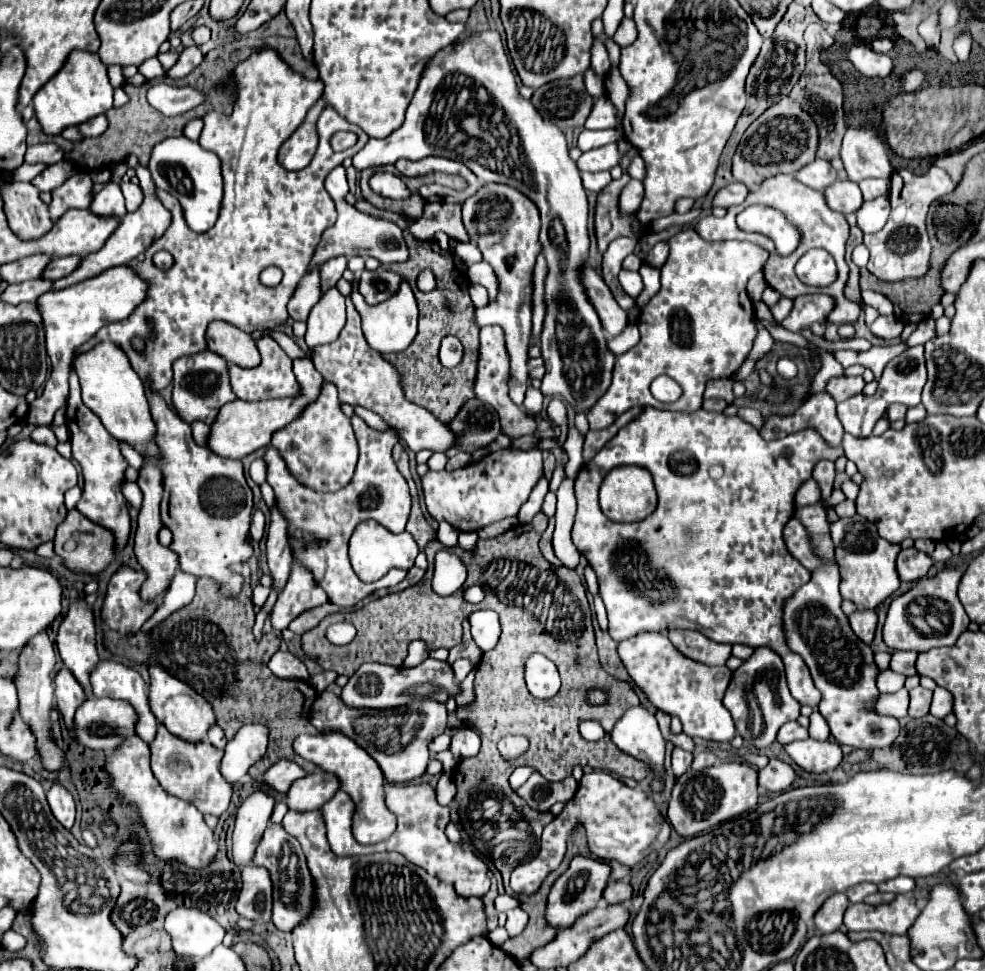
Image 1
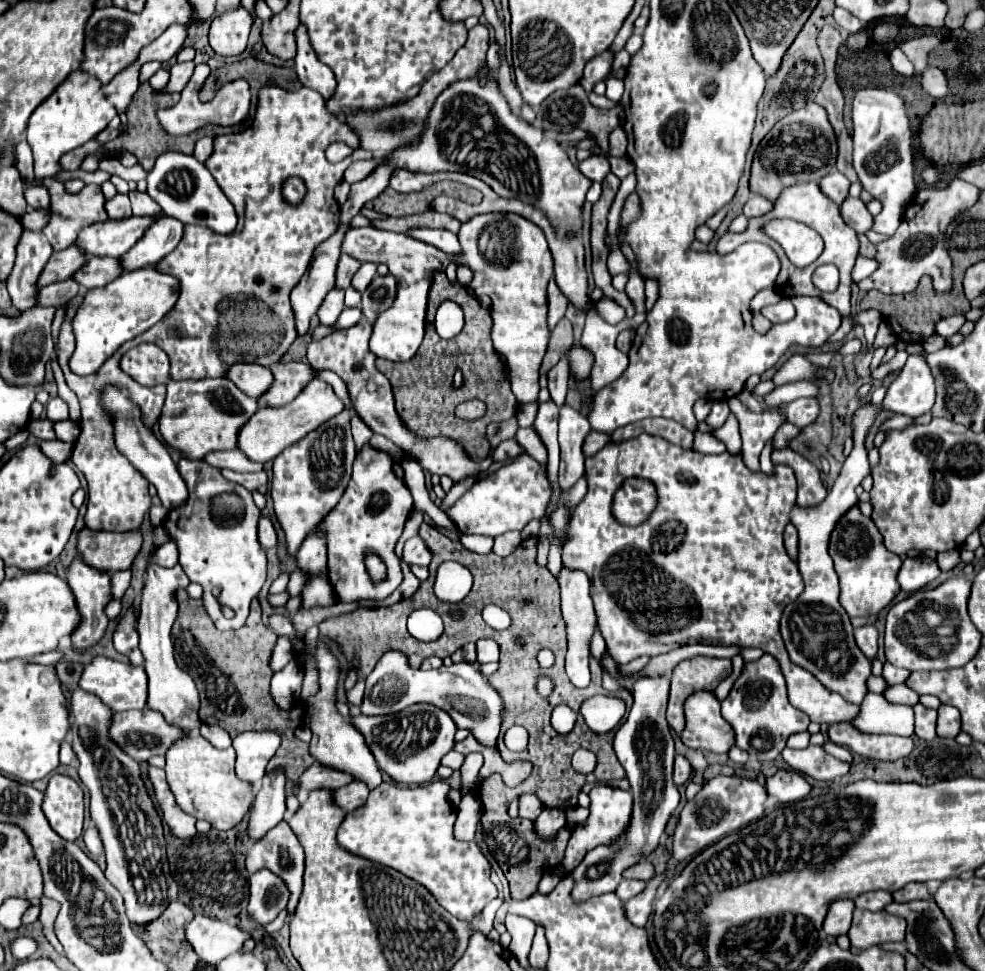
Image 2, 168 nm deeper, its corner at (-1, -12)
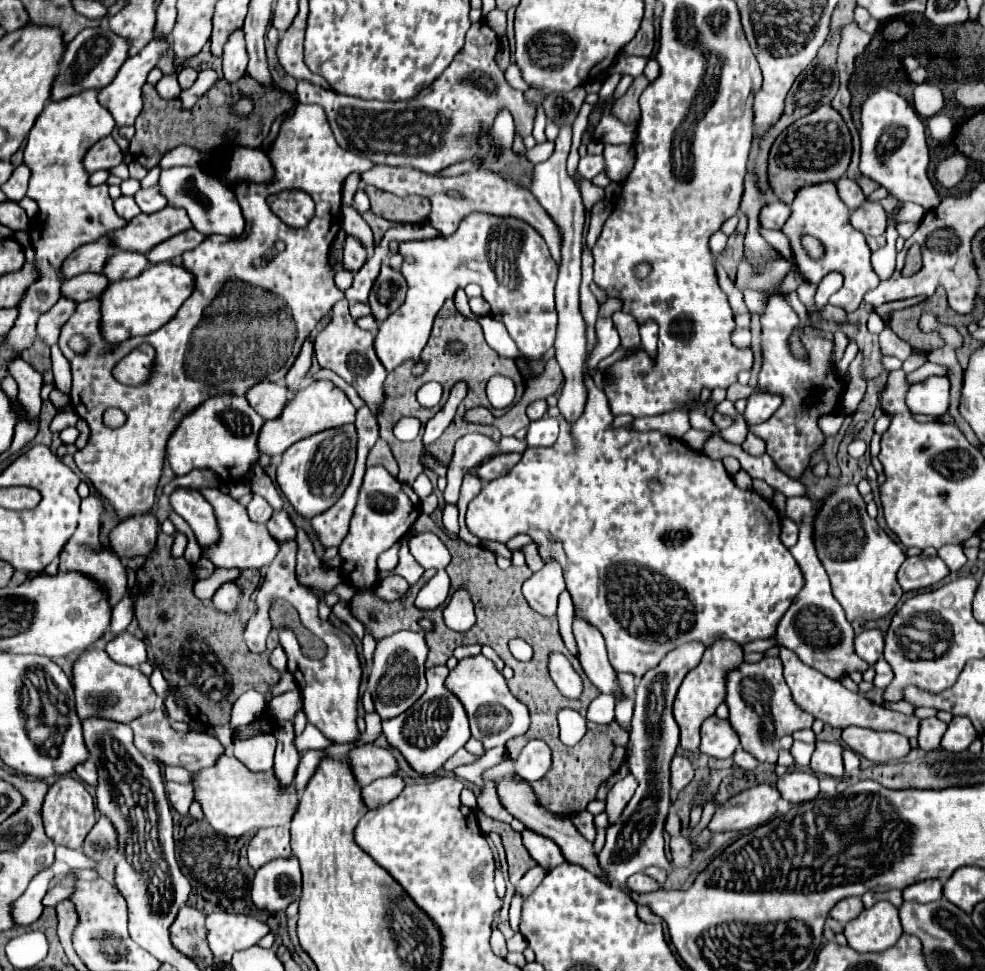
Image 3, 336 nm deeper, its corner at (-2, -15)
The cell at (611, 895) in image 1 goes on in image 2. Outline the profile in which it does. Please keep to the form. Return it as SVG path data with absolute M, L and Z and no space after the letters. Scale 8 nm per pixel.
M623 879L621 885L617 887L617 895L623 899L623 901L629 901L631 897L639 895L643 889L645 889L645 881L637 881L637 879Z

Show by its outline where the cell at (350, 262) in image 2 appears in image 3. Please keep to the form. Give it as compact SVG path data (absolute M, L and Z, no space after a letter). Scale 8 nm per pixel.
M348 236L346 242L344 242L344 256L342 256L342 266L344 266L344 270L356 274L356 272L364 266L366 256L368 256L366 248L364 248L354 236Z

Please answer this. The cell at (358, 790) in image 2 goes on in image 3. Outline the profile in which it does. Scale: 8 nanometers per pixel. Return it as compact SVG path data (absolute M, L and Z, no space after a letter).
M386 776L386 778L374 780L372 784L362 788L362 802L370 810L378 808L380 804L386 804L388 800L394 800L402 788L404 788L404 782L398 776Z

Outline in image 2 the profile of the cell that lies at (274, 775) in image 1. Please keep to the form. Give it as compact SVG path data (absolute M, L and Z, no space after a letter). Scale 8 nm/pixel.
M317 761L301 775L299 779L299 785L307 791L311 789L323 789L323 787L329 787L329 789L339 789L347 783L355 781L355 777L351 777L349 773L339 773L339 769L327 769L327 765L319 765Z

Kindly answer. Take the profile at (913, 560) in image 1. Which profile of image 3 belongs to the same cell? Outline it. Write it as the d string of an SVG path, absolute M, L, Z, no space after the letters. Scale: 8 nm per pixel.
M912 556L898 570L898 584L904 592L928 588L948 576L946 564L938 556Z

